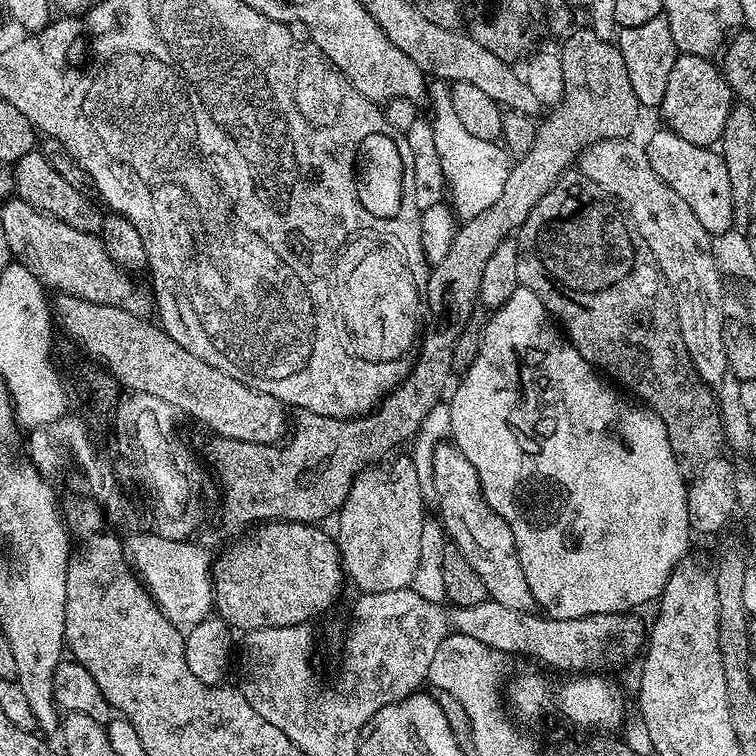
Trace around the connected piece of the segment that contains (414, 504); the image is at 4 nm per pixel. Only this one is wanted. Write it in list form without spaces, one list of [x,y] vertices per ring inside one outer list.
[[[400,456],[397,460],[394,459],[373,463],[361,469],[352,484],[349,496],[334,520],[334,523],[336,522],[334,539],[340,551],[347,579],[351,583],[353,580],[360,587],[361,593],[402,590],[411,585],[415,571],[418,569],[422,526],[426,517],[424,488],[420,485],[419,470],[406,457]]]

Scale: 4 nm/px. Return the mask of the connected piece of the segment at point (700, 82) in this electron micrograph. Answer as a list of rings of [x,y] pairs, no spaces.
[[[677,55],[674,70],[670,70],[670,82],[666,82],[666,98],[662,98],[658,109],[669,130],[703,148],[719,145],[734,103],[733,90],[724,81],[723,71],[712,63],[707,56]]]

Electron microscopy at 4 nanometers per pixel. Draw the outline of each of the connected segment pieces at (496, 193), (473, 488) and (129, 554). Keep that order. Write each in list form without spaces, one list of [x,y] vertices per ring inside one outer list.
[[[433,79],[428,92],[432,98],[432,116],[430,123],[433,130],[435,149],[438,150],[439,161],[442,164],[442,174],[447,184],[447,195],[455,215],[467,218],[474,214],[482,214],[498,197],[502,195],[502,186],[506,186],[506,178],[510,167],[510,156],[495,140],[474,138],[474,134],[462,126],[458,114],[454,114],[452,89],[447,80]]]
[[[455,443],[440,444],[432,452],[432,484],[440,495],[440,513],[438,519],[451,543],[456,544],[474,571],[482,578],[488,591],[487,599],[502,602],[502,606],[510,606],[510,610],[529,611],[534,601],[530,594],[530,586],[526,586],[526,574],[522,574],[522,562],[514,546],[514,534],[510,534],[510,526],[494,511],[482,494],[482,486],[478,482],[478,473],[466,454],[457,448]]]
[[[139,533],[123,539],[124,556],[167,620],[176,628],[189,630],[211,617],[215,607],[211,551],[192,540],[170,541]]]

